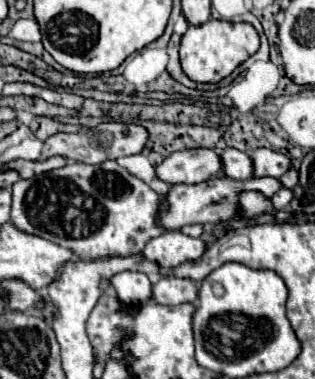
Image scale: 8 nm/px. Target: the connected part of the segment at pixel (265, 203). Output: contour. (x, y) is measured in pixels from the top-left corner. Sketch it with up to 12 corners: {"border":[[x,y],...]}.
{"border":[[260,191],[238,193],[236,219],[272,213],[272,201]]}

